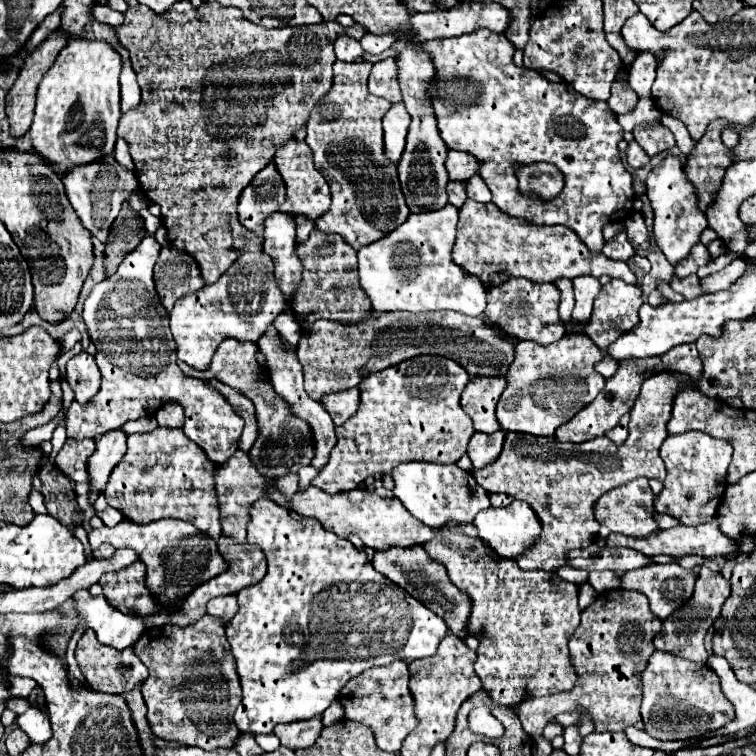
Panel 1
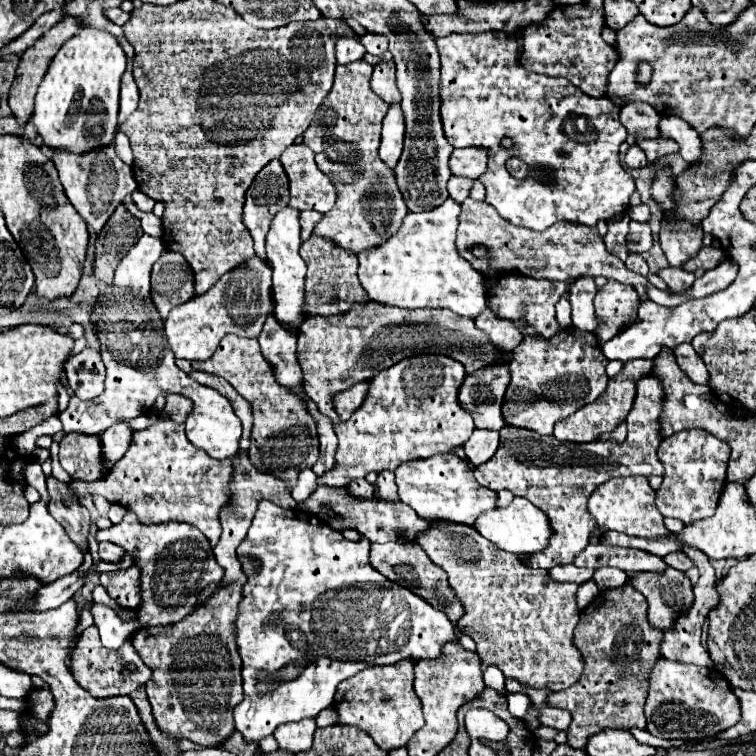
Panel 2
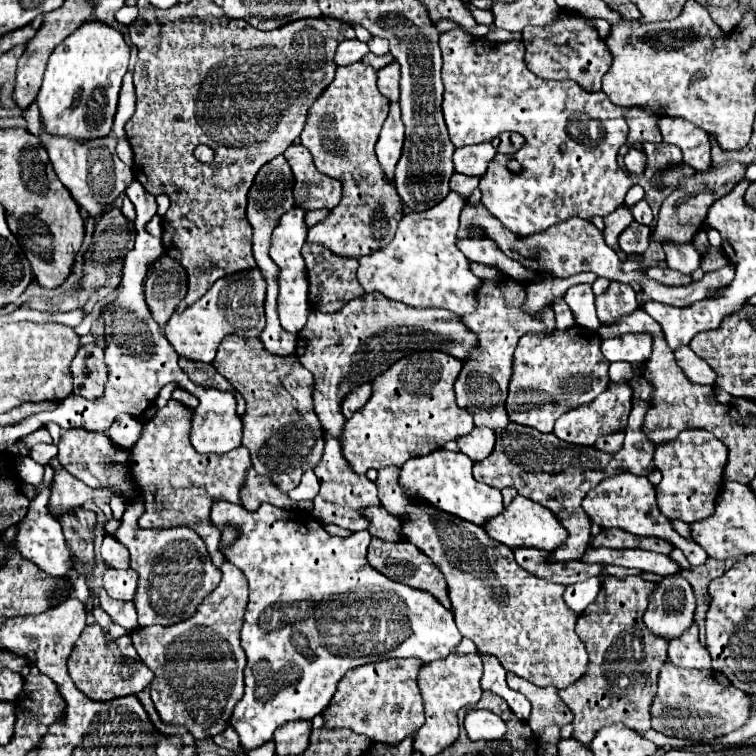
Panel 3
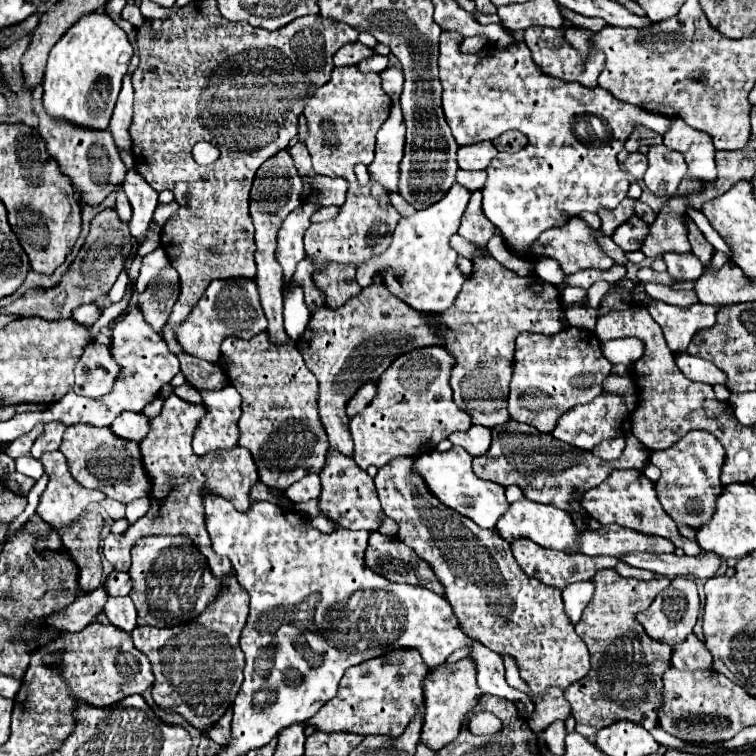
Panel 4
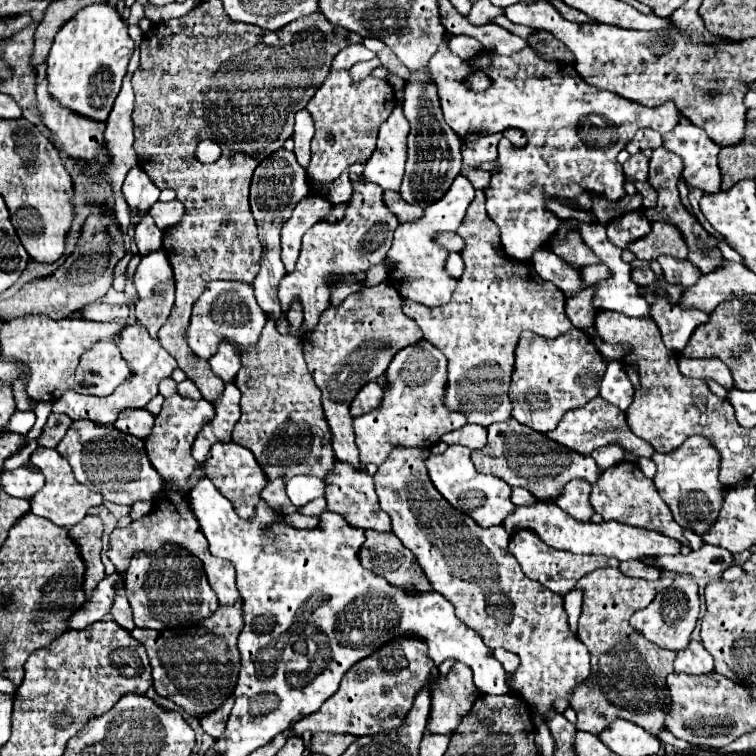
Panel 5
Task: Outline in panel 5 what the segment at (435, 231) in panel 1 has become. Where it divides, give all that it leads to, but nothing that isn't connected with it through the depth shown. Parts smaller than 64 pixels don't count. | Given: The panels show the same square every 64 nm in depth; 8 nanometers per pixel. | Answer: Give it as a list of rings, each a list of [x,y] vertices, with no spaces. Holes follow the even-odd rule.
[[[458,174],[456,180],[452,182],[450,190],[446,192],[446,196],[442,196],[440,200],[436,200],[432,206],[428,206],[424,210],[422,220],[414,222],[414,224],[398,226],[398,230],[394,232],[394,242],[388,252],[388,258],[392,258],[396,264],[396,270],[390,274],[390,282],[402,296],[416,300],[420,304],[426,304],[426,306],[442,306],[450,300],[450,296],[456,288],[456,280],[444,272],[444,260],[446,260],[448,252],[432,240],[438,232],[456,230],[472,200],[474,200],[472,182],[464,174]]]

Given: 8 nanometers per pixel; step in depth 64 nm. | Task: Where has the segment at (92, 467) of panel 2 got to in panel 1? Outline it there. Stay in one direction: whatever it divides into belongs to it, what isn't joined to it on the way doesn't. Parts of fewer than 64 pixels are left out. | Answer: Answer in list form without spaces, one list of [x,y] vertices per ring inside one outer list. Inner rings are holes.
[[[68,438],[62,446],[62,450],[56,456],[56,466],[74,482],[90,482],[88,474],[88,458],[92,456],[96,448],[96,442],[90,438],[84,440],[72,440]]]

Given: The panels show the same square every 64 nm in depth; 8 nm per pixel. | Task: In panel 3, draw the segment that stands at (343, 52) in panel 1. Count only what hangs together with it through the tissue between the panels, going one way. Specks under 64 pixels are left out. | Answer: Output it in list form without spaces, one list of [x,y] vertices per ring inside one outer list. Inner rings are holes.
[[[344,40],[340,42],[340,48],[336,50],[336,56],[334,56],[334,62],[336,66],[348,66],[348,64],[354,64],[354,62],[360,62],[366,54],[368,54],[368,46],[360,40]]]

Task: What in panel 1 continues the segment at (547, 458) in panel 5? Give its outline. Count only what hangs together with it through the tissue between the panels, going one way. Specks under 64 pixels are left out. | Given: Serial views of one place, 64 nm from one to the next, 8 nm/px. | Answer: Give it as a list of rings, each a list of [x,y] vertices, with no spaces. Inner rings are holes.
[[[654,374],[642,382],[640,396],[630,412],[628,438],[622,446],[610,444],[606,438],[594,438],[584,444],[560,442],[554,436],[532,436],[524,432],[506,432],[504,448],[500,456],[484,466],[474,470],[476,482],[488,492],[504,492],[516,500],[528,502],[540,520],[544,522],[544,532],[540,542],[550,546],[550,554],[520,554],[516,562],[524,570],[556,570],[568,562],[566,554],[576,548],[586,548],[596,538],[600,524],[594,518],[592,504],[596,496],[602,496],[604,490],[616,488],[638,476],[664,480],[666,468],[658,456],[660,444],[664,442],[666,422],[672,410],[672,396],[680,382],[692,384],[694,380],[680,374]],[[556,548],[556,562],[554,562]]]

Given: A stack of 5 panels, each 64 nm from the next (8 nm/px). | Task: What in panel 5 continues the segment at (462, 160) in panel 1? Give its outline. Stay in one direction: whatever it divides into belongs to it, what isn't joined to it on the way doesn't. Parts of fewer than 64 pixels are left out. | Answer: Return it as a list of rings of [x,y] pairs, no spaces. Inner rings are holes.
[[[488,134],[480,136],[480,140],[462,142],[462,156],[464,164],[476,168],[480,162],[490,162],[498,158],[498,142],[502,134]]]

